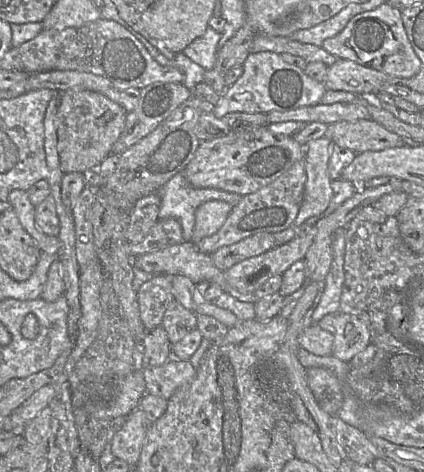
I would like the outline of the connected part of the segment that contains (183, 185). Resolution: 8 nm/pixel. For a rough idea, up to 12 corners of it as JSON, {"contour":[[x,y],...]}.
{"contour":[[184,171],[158,193],[159,220],[177,219],[192,240],[195,212],[220,200],[234,207],[234,192],[192,187]]}

